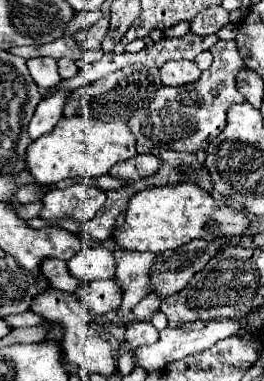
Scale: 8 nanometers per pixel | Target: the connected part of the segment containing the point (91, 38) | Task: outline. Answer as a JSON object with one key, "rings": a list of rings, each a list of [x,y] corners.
{"rings":[[[103,18],[103,20],[99,20],[97,24],[93,24],[93,26],[85,28],[85,30],[79,30],[79,32],[75,34],[75,40],[77,40],[77,44],[83,46],[85,50],[97,50],[97,48],[101,48],[101,40],[105,38],[107,30],[109,30],[109,20]]]}

